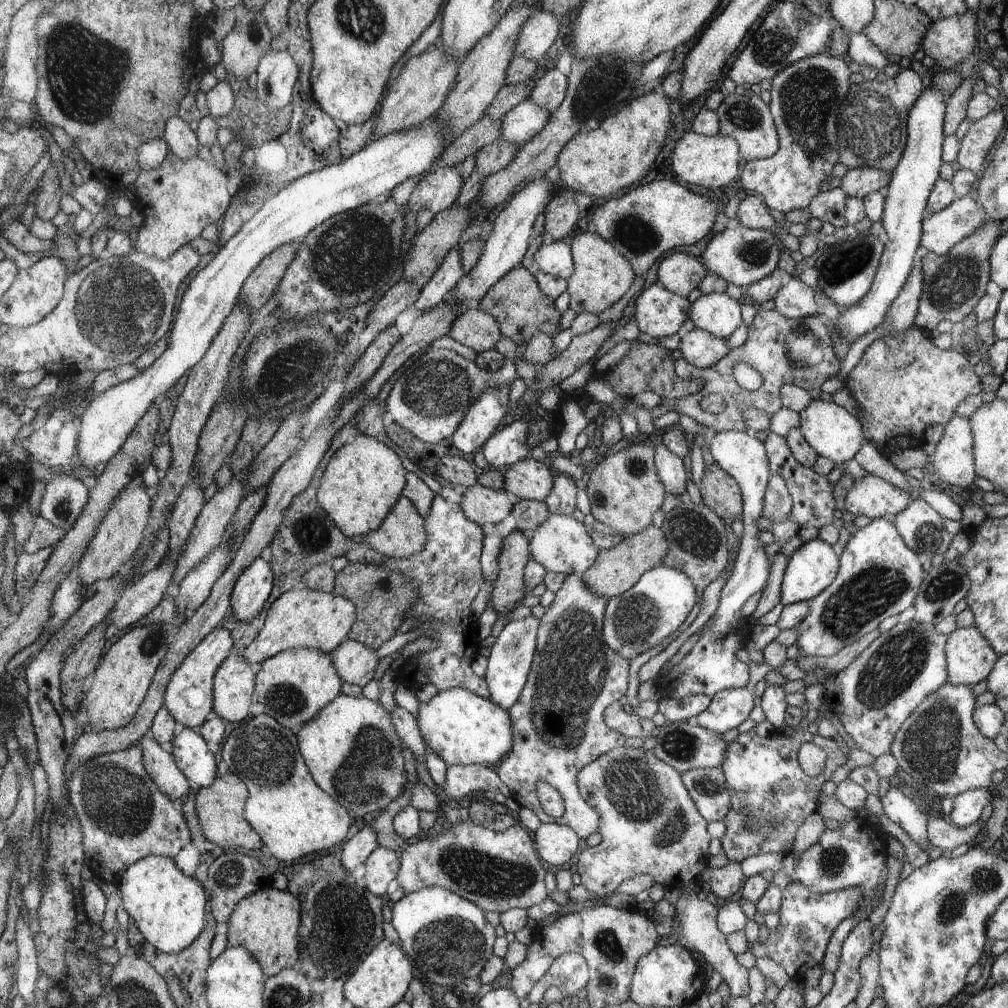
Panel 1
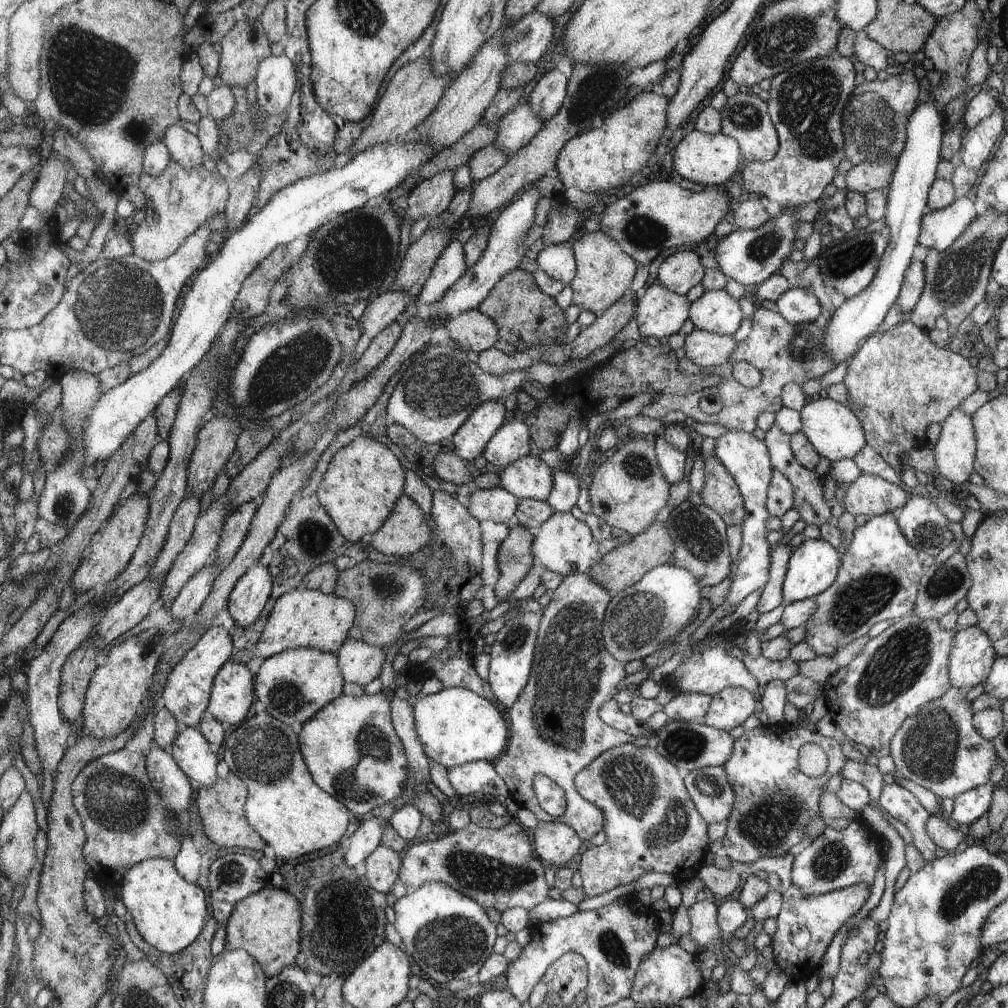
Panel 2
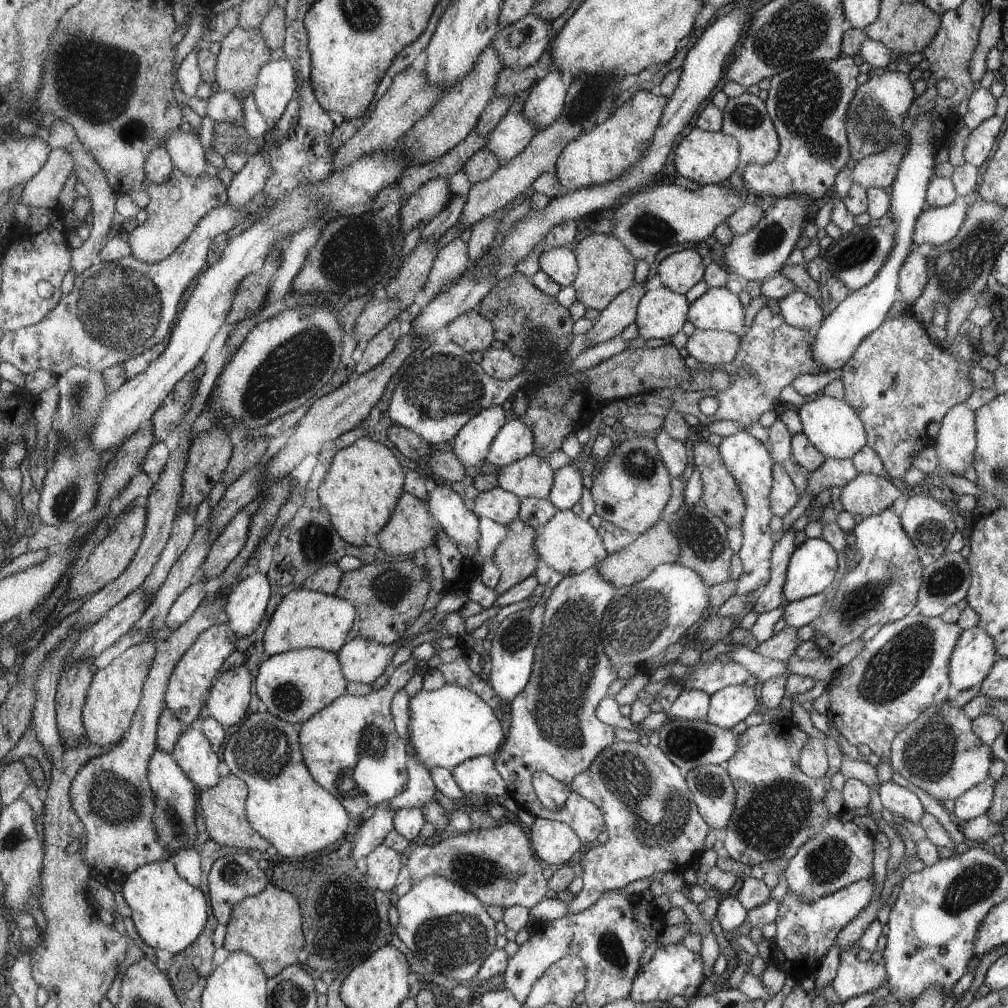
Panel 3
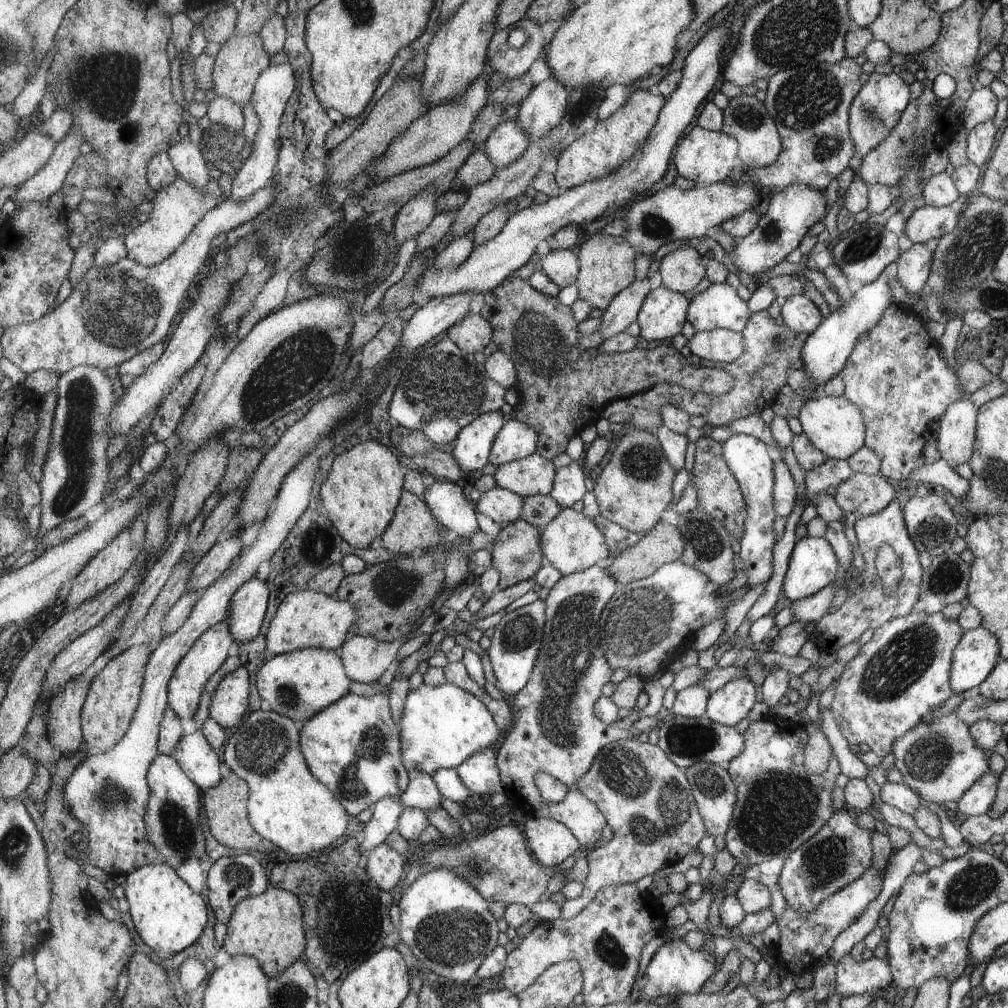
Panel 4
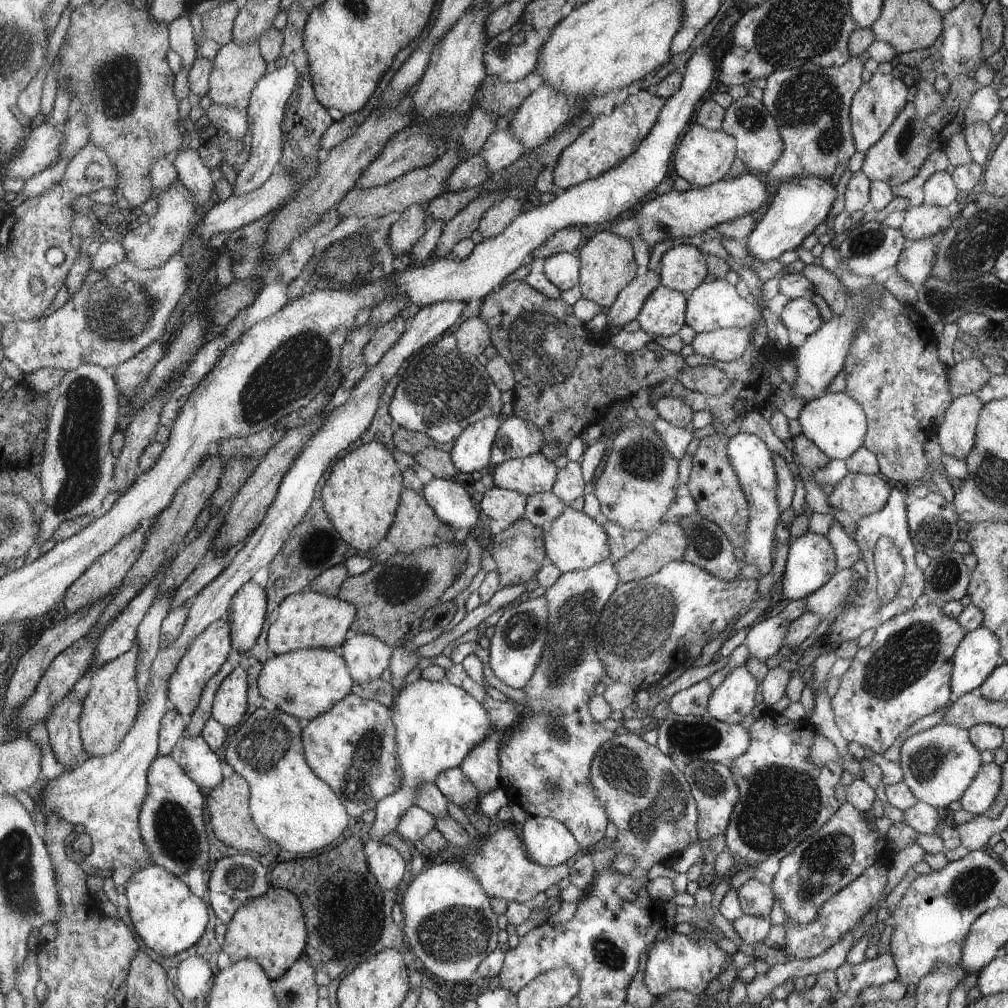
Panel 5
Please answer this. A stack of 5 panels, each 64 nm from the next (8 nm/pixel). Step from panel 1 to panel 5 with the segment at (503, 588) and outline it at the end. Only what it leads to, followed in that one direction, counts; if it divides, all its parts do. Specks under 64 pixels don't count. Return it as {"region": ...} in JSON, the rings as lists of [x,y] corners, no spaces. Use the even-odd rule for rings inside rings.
{"region":[[[525,519],[510,523],[506,530],[488,539],[492,558],[498,565],[496,572],[501,588],[525,584],[543,569],[542,560],[546,558],[546,554],[544,554],[546,538],[544,538],[543,532],[542,528],[532,525],[530,521]]]}

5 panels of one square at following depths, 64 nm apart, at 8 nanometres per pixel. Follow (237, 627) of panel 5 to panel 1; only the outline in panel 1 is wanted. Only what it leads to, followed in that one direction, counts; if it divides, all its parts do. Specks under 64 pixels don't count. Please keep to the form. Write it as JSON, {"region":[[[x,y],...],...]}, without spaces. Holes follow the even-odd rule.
{"region":[[[260,557],[255,558],[246,570],[241,572],[231,592],[230,612],[242,622],[256,618],[274,587],[271,564]]]}

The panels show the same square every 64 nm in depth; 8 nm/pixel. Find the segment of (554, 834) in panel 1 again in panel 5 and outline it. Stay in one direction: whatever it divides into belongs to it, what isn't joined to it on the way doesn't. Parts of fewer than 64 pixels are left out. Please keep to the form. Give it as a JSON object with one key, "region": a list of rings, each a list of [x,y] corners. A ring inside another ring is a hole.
{"region":[[[529,815],[522,833],[532,860],[544,867],[558,867],[580,850],[578,838],[571,830],[550,817]]]}

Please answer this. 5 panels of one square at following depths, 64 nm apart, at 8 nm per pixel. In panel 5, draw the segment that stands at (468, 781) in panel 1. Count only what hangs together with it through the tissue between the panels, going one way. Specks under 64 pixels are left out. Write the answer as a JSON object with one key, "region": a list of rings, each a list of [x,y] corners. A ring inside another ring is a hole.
{"region":[[[495,726],[492,736],[468,754],[460,764],[460,770],[476,786],[481,796],[501,788],[498,752],[501,748],[500,742],[504,742],[509,732],[510,730],[498,730]]]}

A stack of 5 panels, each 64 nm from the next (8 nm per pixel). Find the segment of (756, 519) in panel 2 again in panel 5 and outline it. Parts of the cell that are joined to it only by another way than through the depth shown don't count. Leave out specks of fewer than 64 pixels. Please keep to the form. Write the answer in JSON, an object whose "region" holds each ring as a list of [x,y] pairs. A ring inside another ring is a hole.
{"region":[[[745,433],[731,437],[726,452],[749,505],[748,533],[746,544],[742,546],[745,561],[754,564],[758,568],[758,574],[763,577],[769,574],[772,568],[770,554],[781,510],[778,502],[779,480],[775,472],[773,452],[770,452],[770,448],[758,436]]]}

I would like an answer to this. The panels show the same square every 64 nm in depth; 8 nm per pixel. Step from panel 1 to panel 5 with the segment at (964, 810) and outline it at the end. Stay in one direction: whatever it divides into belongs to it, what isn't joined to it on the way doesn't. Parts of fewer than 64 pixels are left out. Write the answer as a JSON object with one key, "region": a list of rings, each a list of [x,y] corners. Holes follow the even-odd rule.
{"region":[[[996,762],[982,765],[980,772],[960,798],[962,810],[982,815],[994,803],[1001,785],[1002,768]]]}

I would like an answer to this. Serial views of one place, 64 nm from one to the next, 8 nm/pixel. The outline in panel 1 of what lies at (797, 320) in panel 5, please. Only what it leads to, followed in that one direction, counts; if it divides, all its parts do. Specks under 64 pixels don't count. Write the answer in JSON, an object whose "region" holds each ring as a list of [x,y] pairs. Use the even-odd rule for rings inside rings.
{"region":[[[796,276],[784,285],[774,299],[775,309],[790,319],[806,319],[818,316],[815,291]]]}

